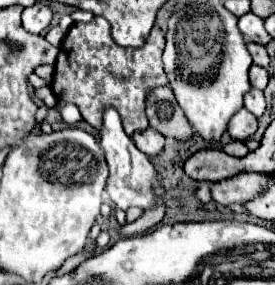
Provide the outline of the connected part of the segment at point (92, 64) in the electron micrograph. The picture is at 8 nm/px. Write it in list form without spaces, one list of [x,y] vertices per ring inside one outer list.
[[[96,16],[88,24],[74,24],[66,34],[60,54],[56,58],[54,86],[56,96],[64,102],[72,102],[78,106],[82,118],[98,128],[102,110],[106,106],[114,106],[120,110],[124,130],[128,134],[136,130],[148,128],[148,118],[144,114],[146,94],[154,86],[164,86],[168,80],[162,64],[162,54],[165,48],[165,34],[158,26],[150,32],[148,40],[140,48],[122,48],[112,42],[110,24],[106,18]]]

